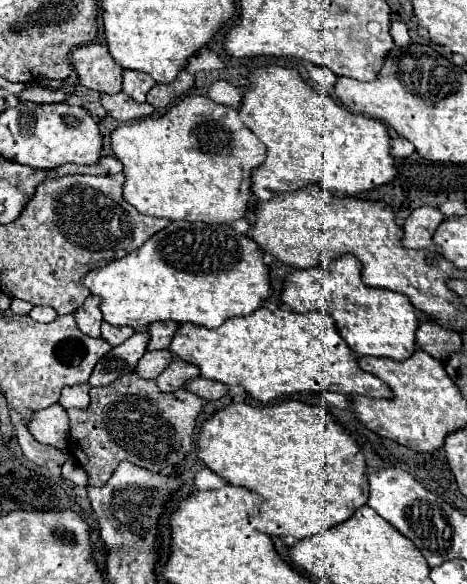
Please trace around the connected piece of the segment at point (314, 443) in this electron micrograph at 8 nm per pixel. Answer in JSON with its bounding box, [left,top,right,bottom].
[198,400,368,540]

